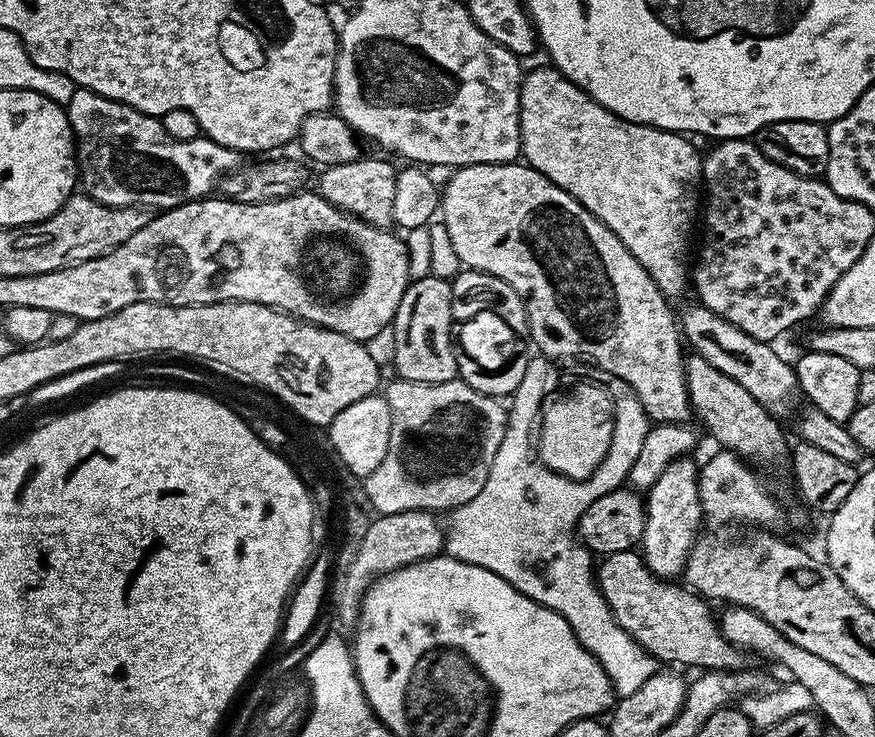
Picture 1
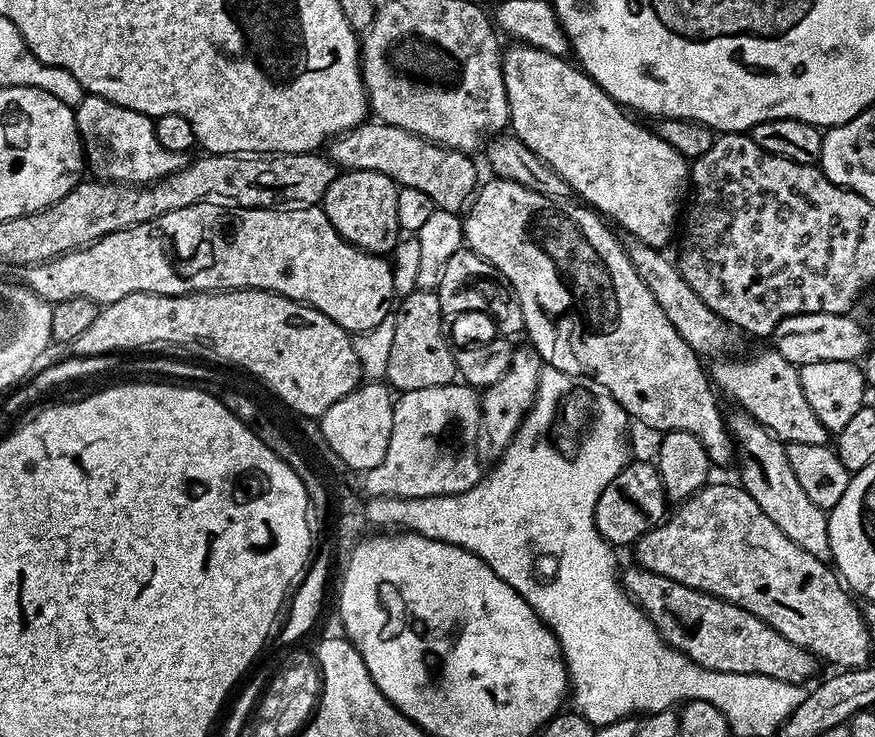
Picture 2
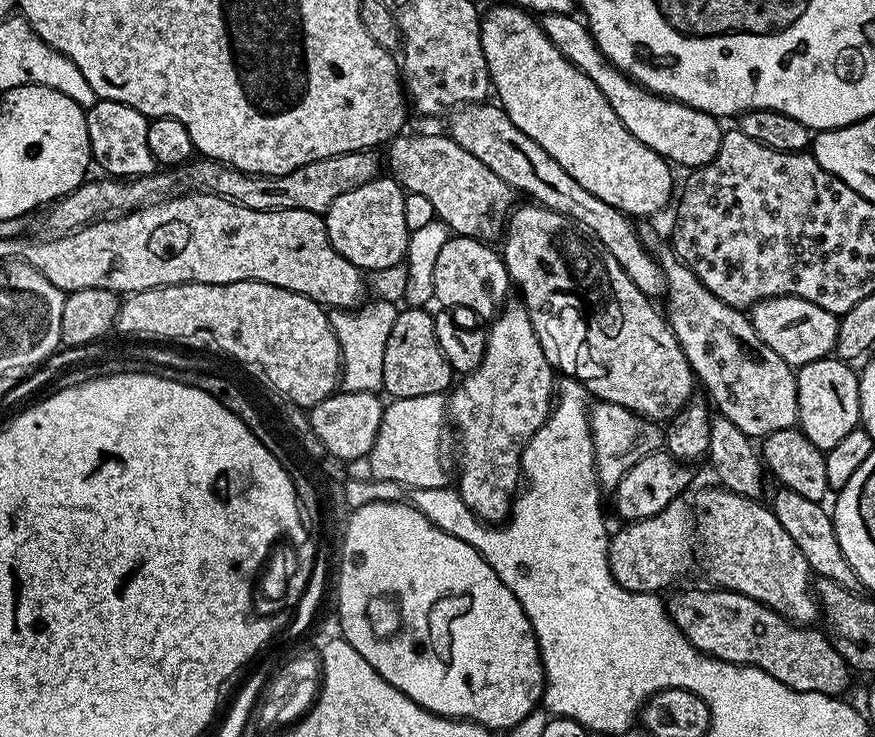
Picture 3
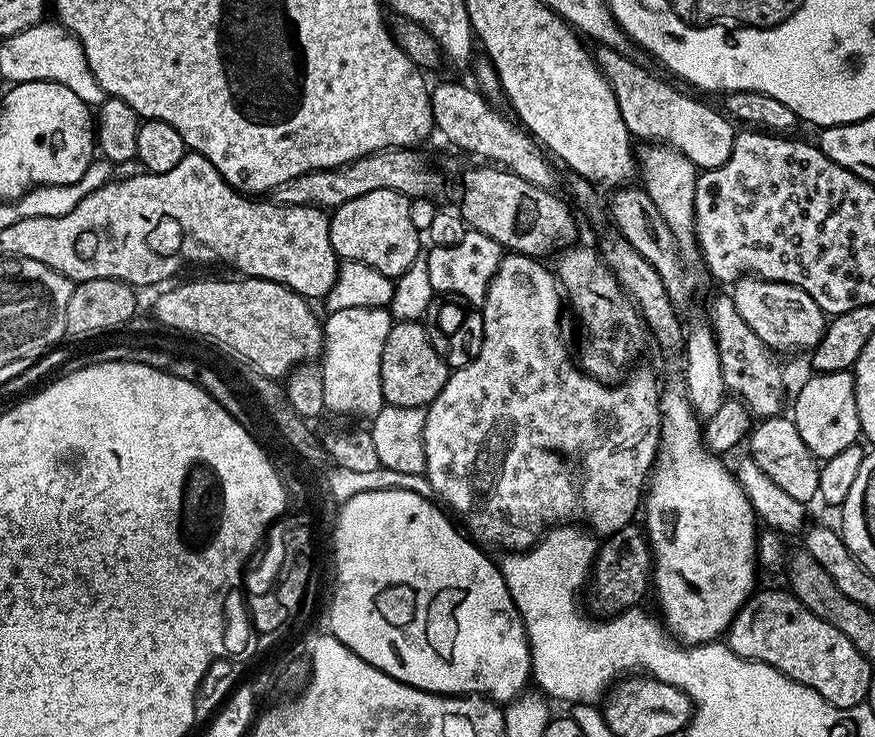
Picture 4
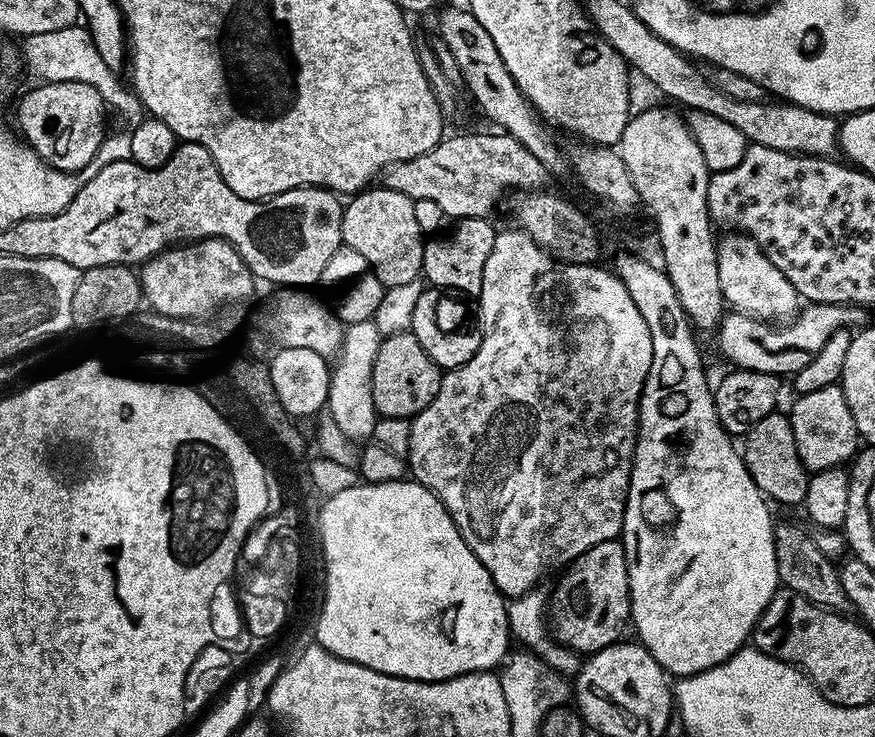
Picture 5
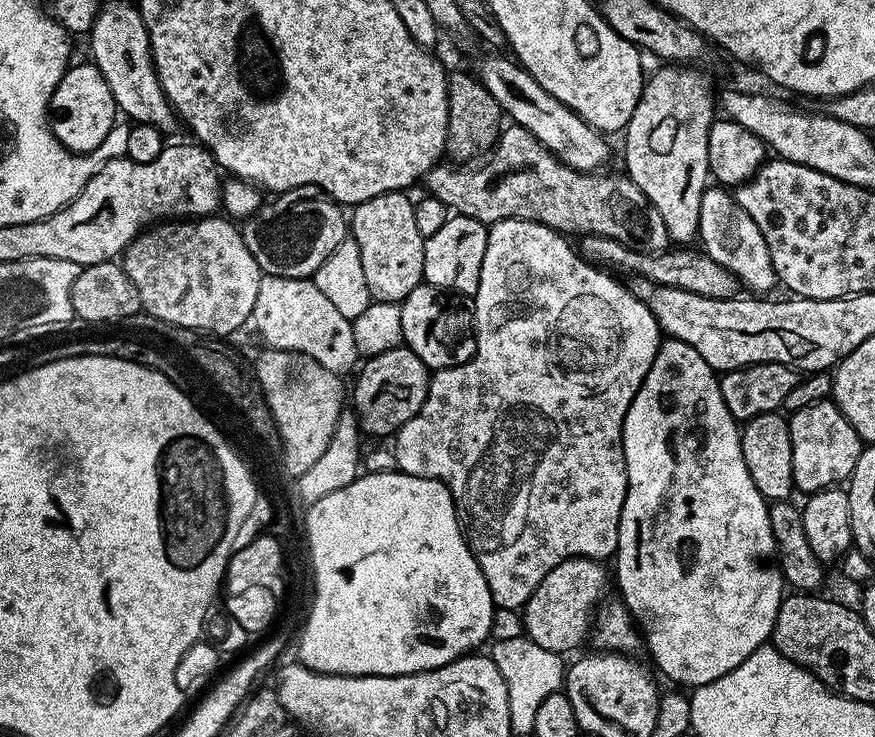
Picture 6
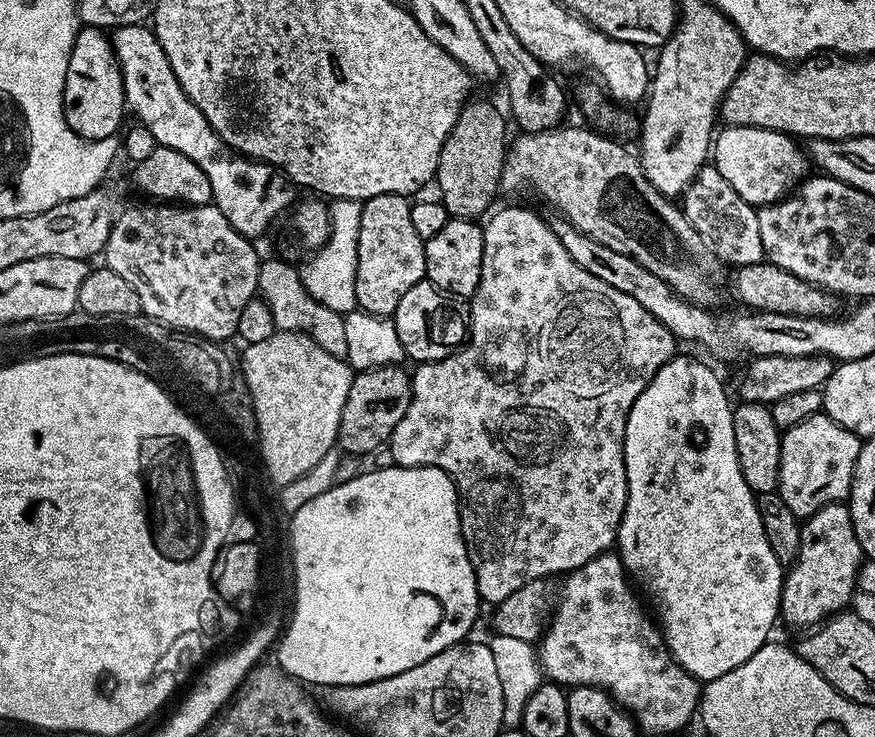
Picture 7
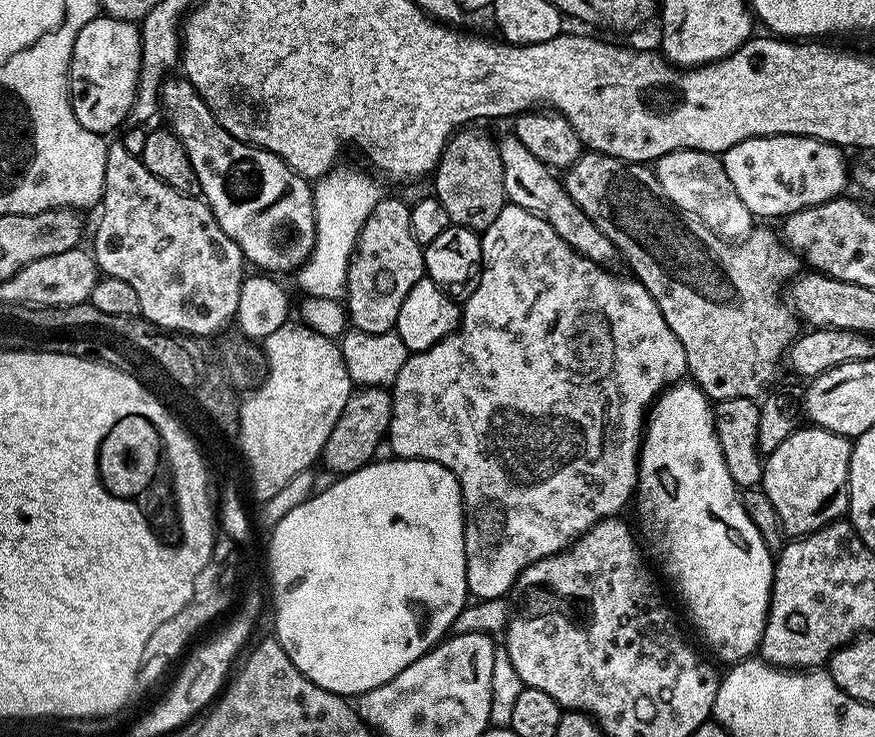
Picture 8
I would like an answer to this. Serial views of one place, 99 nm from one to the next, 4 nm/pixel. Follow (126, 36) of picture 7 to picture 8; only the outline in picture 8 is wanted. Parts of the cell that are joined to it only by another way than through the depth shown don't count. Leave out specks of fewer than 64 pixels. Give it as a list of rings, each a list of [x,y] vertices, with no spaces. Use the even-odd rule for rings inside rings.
[[[187,78],[172,79],[165,79],[164,87],[160,90],[162,112],[168,115],[167,127],[182,142],[190,158],[195,183],[201,188],[202,199],[214,214],[218,226],[222,226],[225,234],[239,246],[245,261],[251,267],[253,264],[253,269],[265,274],[295,273],[308,261],[308,255],[314,250],[316,215],[312,201],[313,185],[274,153],[234,138],[234,134],[227,132],[216,121],[204,99],[196,93]]]

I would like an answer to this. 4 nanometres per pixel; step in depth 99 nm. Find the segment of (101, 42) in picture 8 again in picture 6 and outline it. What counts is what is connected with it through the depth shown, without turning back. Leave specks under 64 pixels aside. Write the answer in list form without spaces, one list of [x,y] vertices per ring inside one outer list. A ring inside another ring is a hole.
[[[91,62],[73,63],[52,95],[50,123],[54,138],[58,138],[60,145],[71,152],[92,152],[105,143],[103,140],[116,124],[116,116],[118,109],[114,94],[110,94],[110,86],[106,86],[106,78],[102,78],[96,65]]]

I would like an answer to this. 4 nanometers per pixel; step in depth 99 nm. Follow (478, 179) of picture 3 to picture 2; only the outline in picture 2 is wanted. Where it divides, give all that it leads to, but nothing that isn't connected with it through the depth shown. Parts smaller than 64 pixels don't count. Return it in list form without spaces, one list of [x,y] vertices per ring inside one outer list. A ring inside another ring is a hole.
[[[365,122],[337,136],[327,145],[326,155],[336,165],[337,169],[353,172],[370,170],[378,174],[386,174],[386,178],[393,180],[400,188],[422,190],[422,194],[429,196],[436,203],[437,209],[442,211],[459,213],[473,199],[478,188],[476,164],[472,161],[473,157],[469,153],[455,152],[452,148],[443,148],[441,144],[435,144],[433,140],[424,140],[398,126],[390,126],[383,122]]]

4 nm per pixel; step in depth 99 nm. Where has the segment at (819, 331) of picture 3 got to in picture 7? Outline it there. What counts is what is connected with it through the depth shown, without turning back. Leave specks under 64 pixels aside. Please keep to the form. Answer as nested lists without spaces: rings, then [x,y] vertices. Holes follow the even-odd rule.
[[[714,166],[701,168],[692,185],[684,192],[682,208],[688,214],[696,212],[696,229],[704,235],[705,241],[710,242],[716,249],[725,265],[759,264],[765,259],[753,205],[738,198],[738,194],[734,194],[734,186],[730,186],[730,182],[726,182],[726,178],[722,178],[722,174],[718,174]]]

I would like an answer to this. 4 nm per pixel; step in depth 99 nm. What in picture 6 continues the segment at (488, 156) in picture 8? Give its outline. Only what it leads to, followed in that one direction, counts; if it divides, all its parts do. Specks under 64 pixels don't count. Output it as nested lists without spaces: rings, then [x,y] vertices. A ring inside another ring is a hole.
[[[468,72],[447,73],[448,78],[448,136],[444,139],[446,156],[452,162],[476,162],[487,157],[496,146],[502,131],[502,113],[498,102],[475,75]]]

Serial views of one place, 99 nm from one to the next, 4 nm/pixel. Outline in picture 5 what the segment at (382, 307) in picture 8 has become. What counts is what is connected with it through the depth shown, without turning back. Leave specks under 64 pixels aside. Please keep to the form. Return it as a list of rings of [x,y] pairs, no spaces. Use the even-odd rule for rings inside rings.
[[[369,186],[349,200],[342,218],[343,247],[358,250],[385,289],[417,280],[424,270],[426,236],[414,219],[416,201],[383,186]]]

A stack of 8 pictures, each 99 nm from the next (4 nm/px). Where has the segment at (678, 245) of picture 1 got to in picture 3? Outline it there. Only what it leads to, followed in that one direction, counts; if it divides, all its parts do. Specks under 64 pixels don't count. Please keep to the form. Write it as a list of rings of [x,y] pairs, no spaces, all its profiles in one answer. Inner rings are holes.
[[[512,2],[500,4],[483,13],[480,37],[482,54],[486,54],[490,88],[500,107],[510,122],[514,122],[522,134],[530,134],[530,138],[534,138],[534,142],[538,142],[538,146],[542,146],[542,150],[546,150],[546,154],[550,154],[550,158],[554,158],[554,162],[578,182],[578,186],[590,190],[594,198],[602,198],[602,202],[614,206],[629,218],[652,218],[648,216],[673,203],[673,165],[654,154],[650,146],[642,146],[642,142],[618,122],[618,114],[614,114],[607,98],[586,78],[586,74],[582,74],[582,70],[573,67],[550,38],[546,38],[541,21],[533,13],[517,8]]]

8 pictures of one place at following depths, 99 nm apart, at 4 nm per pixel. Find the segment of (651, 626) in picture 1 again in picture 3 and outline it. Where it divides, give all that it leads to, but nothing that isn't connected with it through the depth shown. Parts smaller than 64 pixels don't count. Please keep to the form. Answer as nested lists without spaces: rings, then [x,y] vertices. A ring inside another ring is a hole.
[[[688,588],[685,592],[673,591],[673,596],[666,600],[669,618],[699,652],[731,664],[761,668],[766,674],[778,678],[778,682],[799,692],[817,692],[833,698],[844,694],[850,669],[844,661],[843,651],[835,648],[816,626],[788,620],[746,594],[711,591]]]

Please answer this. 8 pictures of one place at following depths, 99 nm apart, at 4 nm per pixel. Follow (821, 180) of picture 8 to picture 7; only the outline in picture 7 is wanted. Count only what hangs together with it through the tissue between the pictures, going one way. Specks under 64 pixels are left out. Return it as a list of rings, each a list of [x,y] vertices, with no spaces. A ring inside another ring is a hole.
[[[733,124],[719,129],[710,156],[718,174],[734,186],[738,198],[753,206],[779,204],[810,172],[809,157],[796,144],[786,132]]]

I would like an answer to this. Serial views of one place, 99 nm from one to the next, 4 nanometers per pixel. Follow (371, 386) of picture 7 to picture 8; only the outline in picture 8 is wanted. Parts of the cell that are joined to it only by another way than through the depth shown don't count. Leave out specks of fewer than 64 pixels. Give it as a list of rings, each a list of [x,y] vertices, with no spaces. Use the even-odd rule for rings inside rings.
[[[361,387],[353,391],[324,446],[322,464],[324,462],[330,471],[336,472],[332,474],[353,472],[363,464],[371,464],[378,446],[385,443],[391,417],[392,393],[388,388]]]

